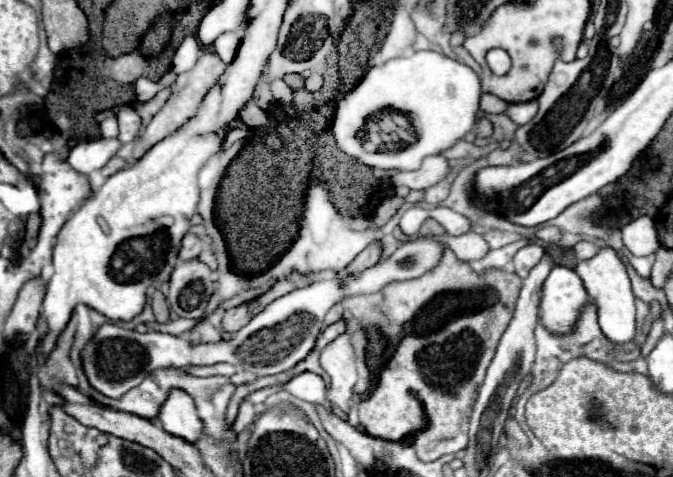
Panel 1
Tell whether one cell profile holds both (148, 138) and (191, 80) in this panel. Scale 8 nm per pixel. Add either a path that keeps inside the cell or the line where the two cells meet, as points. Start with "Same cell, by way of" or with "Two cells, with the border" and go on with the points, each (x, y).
Same cell, by way of (175, 105)

